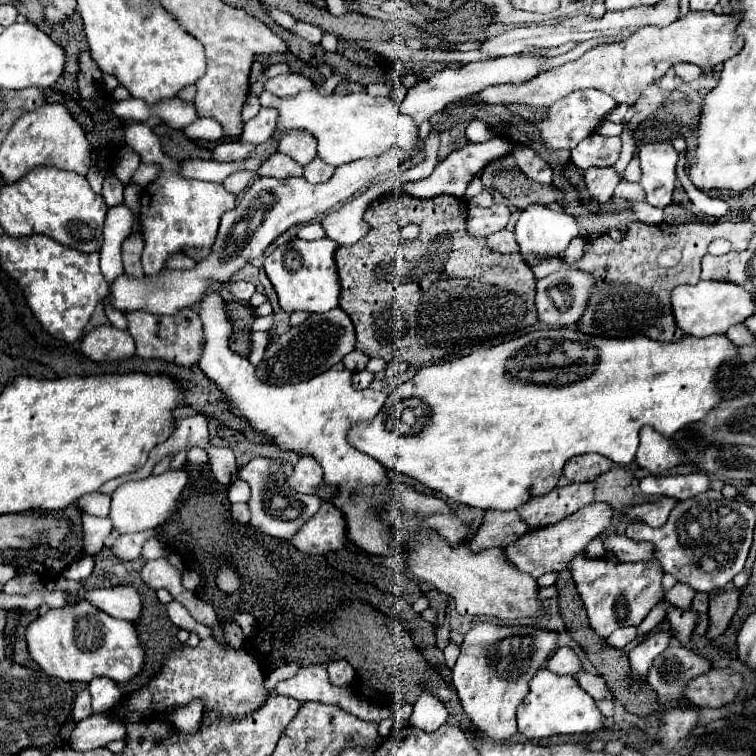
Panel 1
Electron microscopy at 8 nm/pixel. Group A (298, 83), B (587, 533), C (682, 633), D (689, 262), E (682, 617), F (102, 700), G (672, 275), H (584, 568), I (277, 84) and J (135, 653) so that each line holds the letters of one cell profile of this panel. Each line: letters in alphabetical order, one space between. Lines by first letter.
A I
B
C E
D G
F
H
J

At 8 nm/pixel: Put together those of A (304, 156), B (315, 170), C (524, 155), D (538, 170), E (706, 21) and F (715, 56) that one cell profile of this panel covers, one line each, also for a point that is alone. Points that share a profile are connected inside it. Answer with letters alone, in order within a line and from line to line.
A
B
C D
E F

